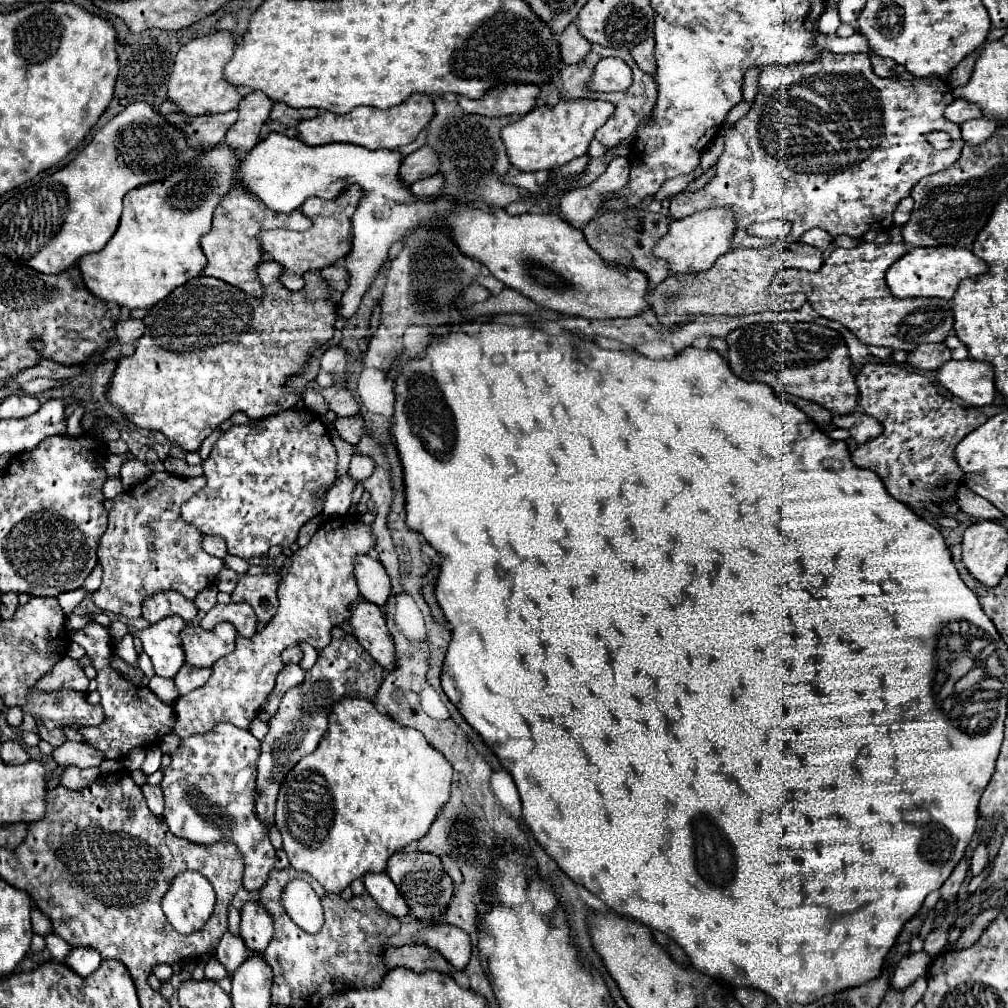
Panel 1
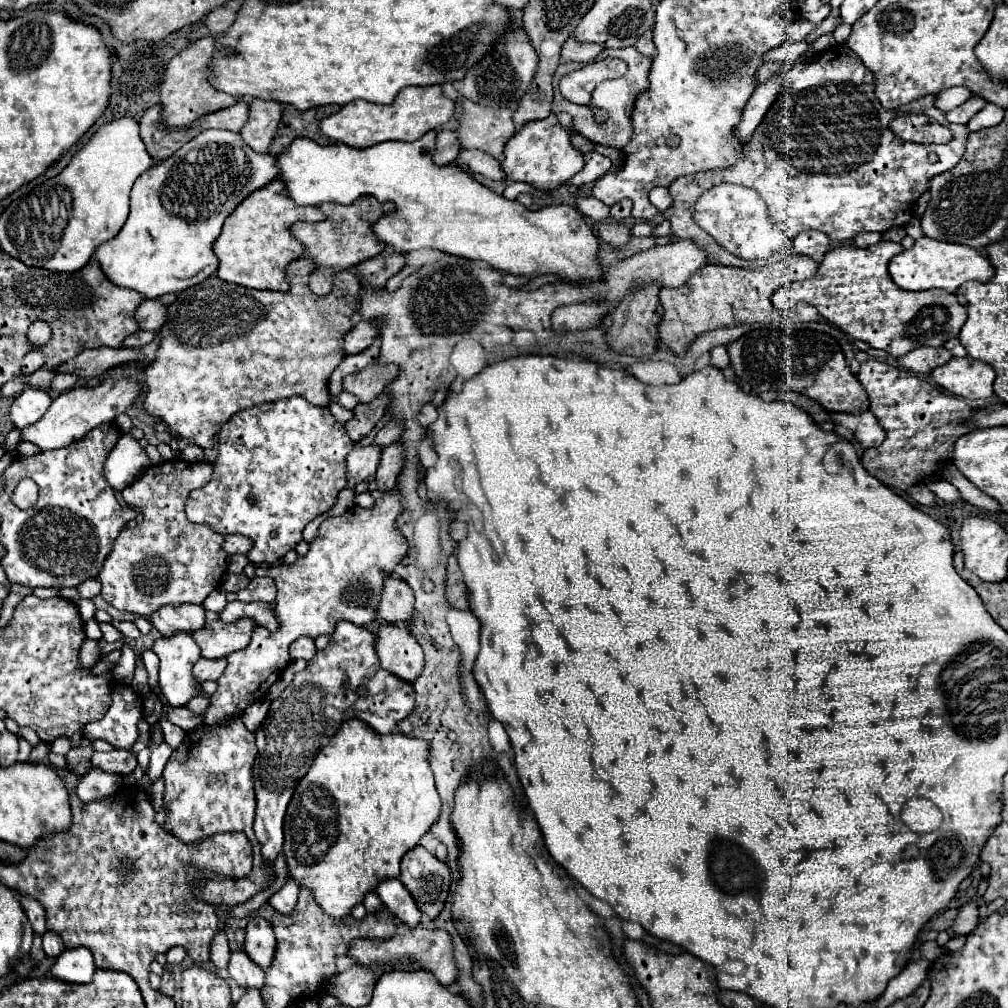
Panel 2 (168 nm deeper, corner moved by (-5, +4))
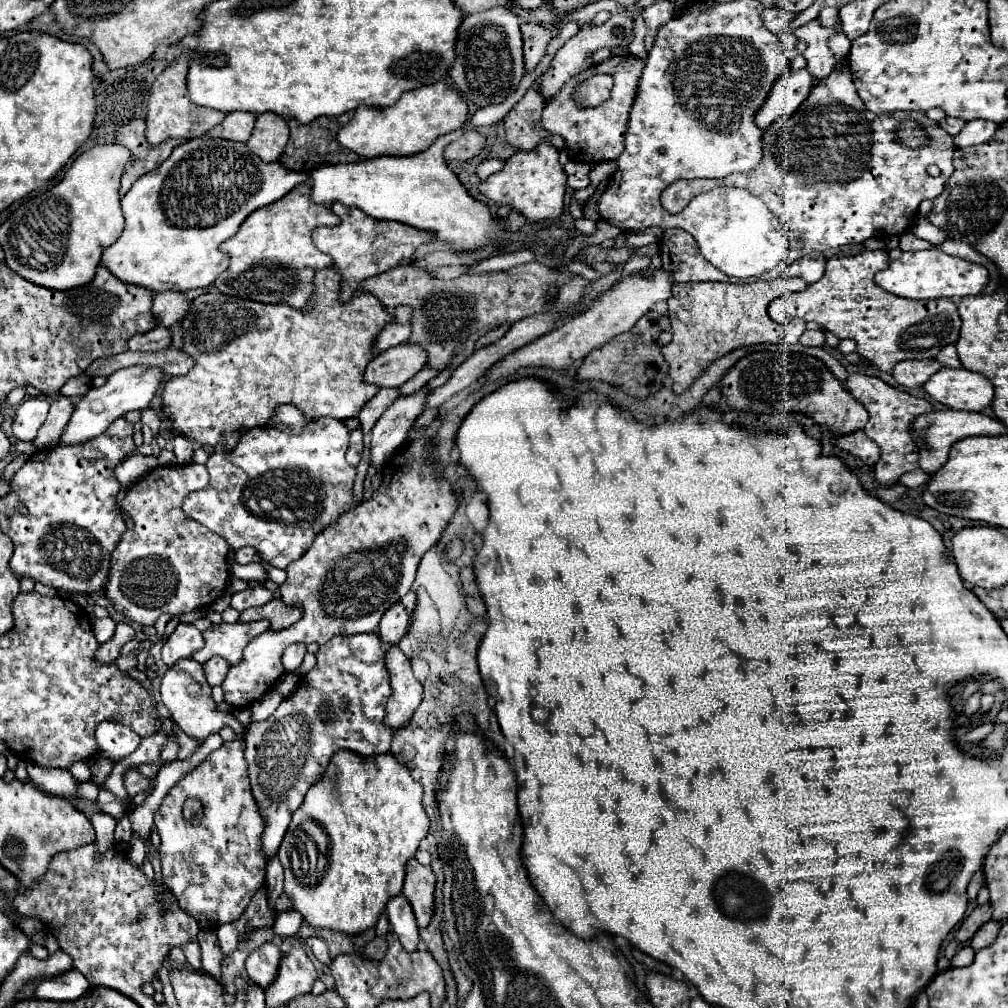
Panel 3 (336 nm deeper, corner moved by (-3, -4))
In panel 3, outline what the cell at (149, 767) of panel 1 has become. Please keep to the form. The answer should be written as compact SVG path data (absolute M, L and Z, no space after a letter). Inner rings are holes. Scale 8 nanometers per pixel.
M116 761L116 765L114 765L114 769L112 769L112 775L106 779L106 783L102 785L102 787L108 787L110 791L118 799L122 799L122 801L126 801L126 799L129 798L129 794L126 791L125 785L124 785L124 769L130 769L130 767L134 767L130 761Z

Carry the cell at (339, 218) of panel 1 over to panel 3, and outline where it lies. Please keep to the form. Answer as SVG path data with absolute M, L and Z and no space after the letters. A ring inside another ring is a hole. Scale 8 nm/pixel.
M334 203L332 213L340 217L340 225L336 227L316 227L312 231L312 241L316 245L318 251L326 253L332 257L334 269L342 275L340 281L340 303L350 301L350 297L354 295L356 287L360 281L372 277L372 275L380 275L392 267L396 267L398 263L406 263L414 257L414 251L418 245L428 243L432 239L432 235L428 235L426 231L420 231L416 227L410 227L406 223L398 223L398 221L380 221L380 219L372 219L370 215L366 215L364 211L356 209L356 207L344 207L340 203Z

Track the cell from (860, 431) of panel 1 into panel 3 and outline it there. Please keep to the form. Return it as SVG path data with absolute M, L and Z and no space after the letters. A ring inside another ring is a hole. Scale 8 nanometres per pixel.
M854 431L850 435L836 435L836 441L834 443L838 447L850 451L852 455L860 457L868 465L874 465L880 459L878 445L864 431Z

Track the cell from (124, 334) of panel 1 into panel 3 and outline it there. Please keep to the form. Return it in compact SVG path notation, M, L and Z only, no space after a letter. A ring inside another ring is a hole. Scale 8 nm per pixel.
M166 291L160 295L154 295L154 305L152 305L152 315L160 327L172 327L178 323L190 307L190 301L186 301L184 293L176 291Z

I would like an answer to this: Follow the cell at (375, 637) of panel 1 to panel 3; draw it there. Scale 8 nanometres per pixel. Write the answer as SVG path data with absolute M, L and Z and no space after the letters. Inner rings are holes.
M398 645L390 647L390 651L384 657L386 671L390 675L390 687L392 687L392 697L388 703L386 711L386 721L388 727L400 729L408 719L412 717L412 711L422 701L422 685L412 673L410 659L398 649Z

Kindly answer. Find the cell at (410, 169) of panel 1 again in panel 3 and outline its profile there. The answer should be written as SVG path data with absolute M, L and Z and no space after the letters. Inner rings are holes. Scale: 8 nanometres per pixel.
M466 131L458 141L452 141L444 149L446 161L468 161L476 157L484 147L484 137L476 131Z

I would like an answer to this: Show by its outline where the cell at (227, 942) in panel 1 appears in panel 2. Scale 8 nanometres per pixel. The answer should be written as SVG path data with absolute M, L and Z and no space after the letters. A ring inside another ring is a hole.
M234 951L230 955L228 963L230 977L242 987L242 989L262 989L264 987L264 969L258 967L250 957L244 955L244 951Z

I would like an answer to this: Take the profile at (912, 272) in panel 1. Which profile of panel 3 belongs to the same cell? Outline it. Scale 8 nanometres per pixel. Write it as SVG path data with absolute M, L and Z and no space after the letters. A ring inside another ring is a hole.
M936 247L926 251L906 251L900 259L892 261L888 269L876 273L876 285L882 289L906 297L906 299L940 299L950 297L954 301L966 297L966 295L978 295L988 285L988 269L984 265L970 263L960 257L952 257Z

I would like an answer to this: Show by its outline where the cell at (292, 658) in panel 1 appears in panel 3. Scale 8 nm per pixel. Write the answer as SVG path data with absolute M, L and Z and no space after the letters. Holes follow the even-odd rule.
M296 643L296 645L290 645L284 655L282 655L282 663L284 663L284 669L286 672L293 672L300 667L302 659L306 655L306 645L304 643Z

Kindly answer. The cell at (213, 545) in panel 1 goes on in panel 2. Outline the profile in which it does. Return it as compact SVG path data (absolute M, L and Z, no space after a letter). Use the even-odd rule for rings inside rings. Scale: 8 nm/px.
M226 535L224 551L226 551L228 555L234 555L234 553L246 555L252 545L254 545L254 543L250 543L250 539L246 539L244 535Z

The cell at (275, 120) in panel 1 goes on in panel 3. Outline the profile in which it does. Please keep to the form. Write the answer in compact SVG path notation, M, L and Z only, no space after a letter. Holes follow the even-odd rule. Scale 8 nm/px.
M346 113L346 115L340 115L340 117L318 117L314 119L310 125L302 125L298 123L296 119L290 119L288 121L288 127L290 127L290 141L288 145L284 147L282 155L280 155L280 163L292 171L312 171L324 163L352 163L352 161L358 161L360 157L348 149L342 149L338 143L336 143L336 133L340 127L344 127L348 121L350 121L352 113Z

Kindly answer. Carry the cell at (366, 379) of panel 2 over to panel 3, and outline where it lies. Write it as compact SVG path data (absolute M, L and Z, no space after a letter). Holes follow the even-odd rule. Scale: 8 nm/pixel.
M404 343L400 347L392 347L380 355L376 355L366 371L364 383L384 387L400 387L410 377L414 377L426 365L426 355L412 343Z

